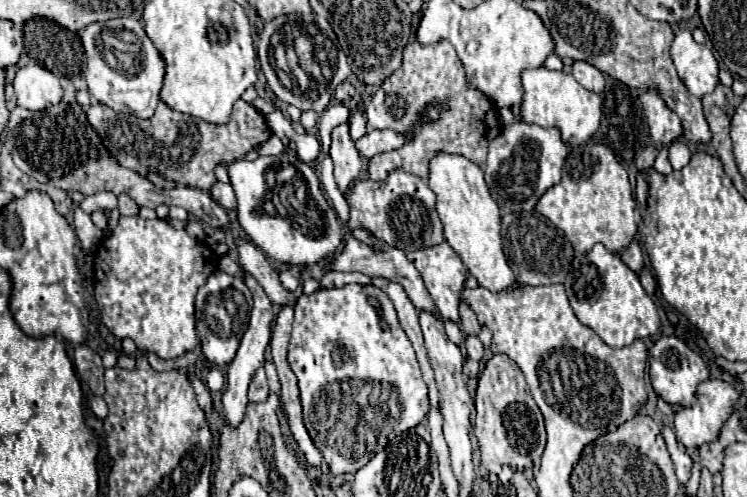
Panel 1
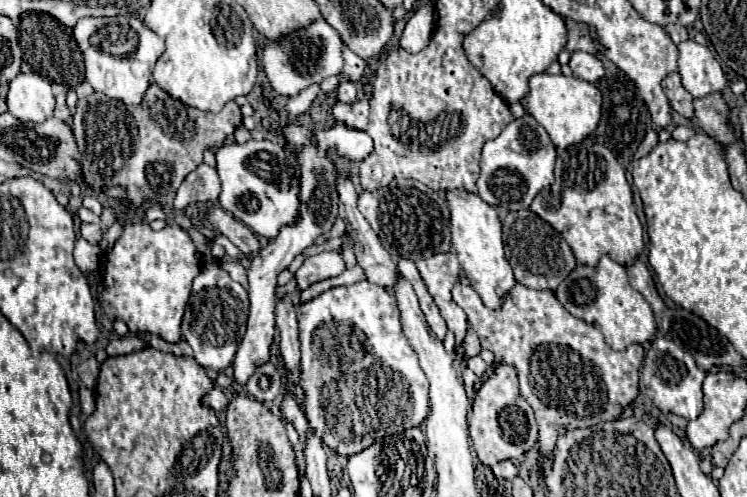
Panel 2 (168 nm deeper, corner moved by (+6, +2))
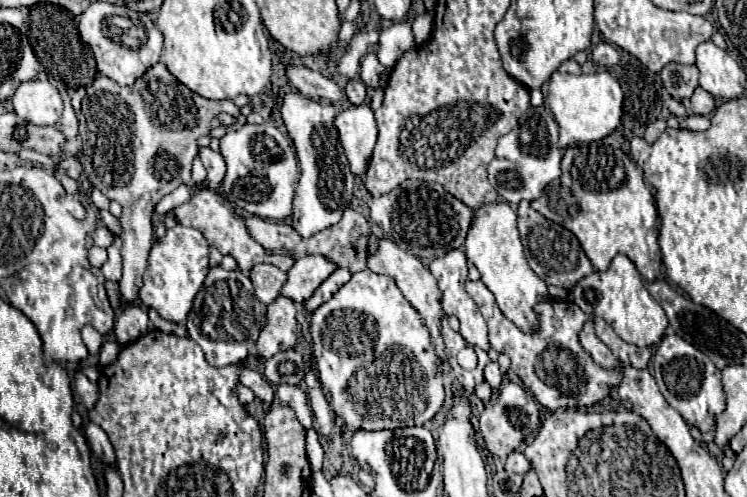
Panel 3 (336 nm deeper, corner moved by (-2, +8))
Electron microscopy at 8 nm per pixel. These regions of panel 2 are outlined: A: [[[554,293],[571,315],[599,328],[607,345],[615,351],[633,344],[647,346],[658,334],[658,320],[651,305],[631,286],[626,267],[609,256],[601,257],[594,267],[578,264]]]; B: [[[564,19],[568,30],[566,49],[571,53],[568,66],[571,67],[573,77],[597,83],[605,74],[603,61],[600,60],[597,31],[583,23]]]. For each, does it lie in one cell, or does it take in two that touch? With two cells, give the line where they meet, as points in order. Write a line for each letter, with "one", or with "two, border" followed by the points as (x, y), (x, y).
A: one
B: two, border (571, 53), (581, 50), (600, 54)

